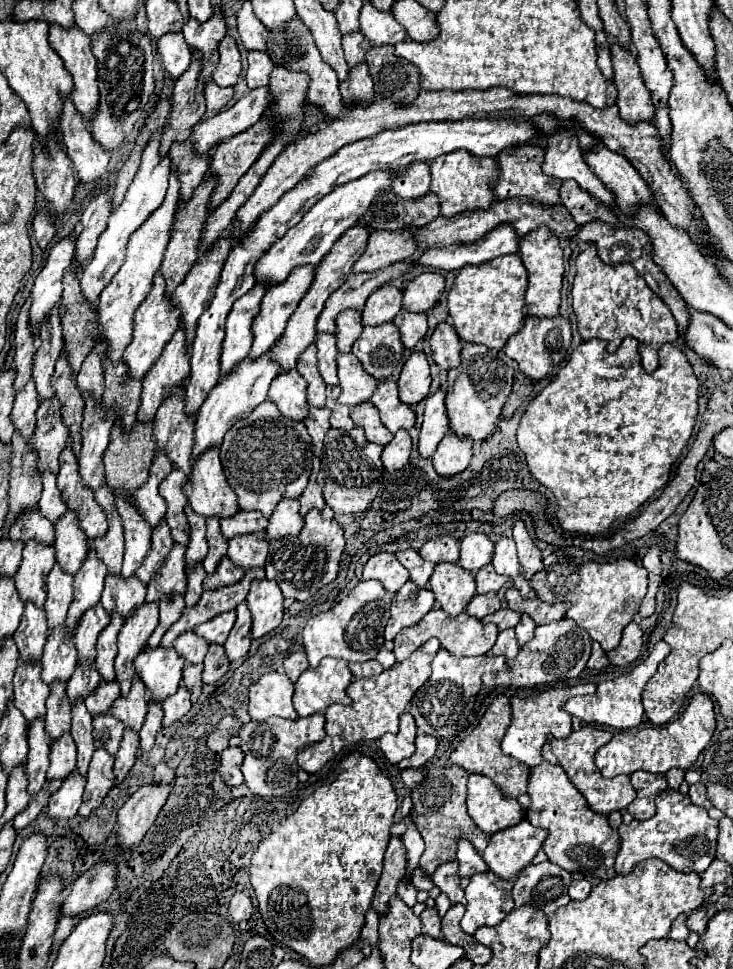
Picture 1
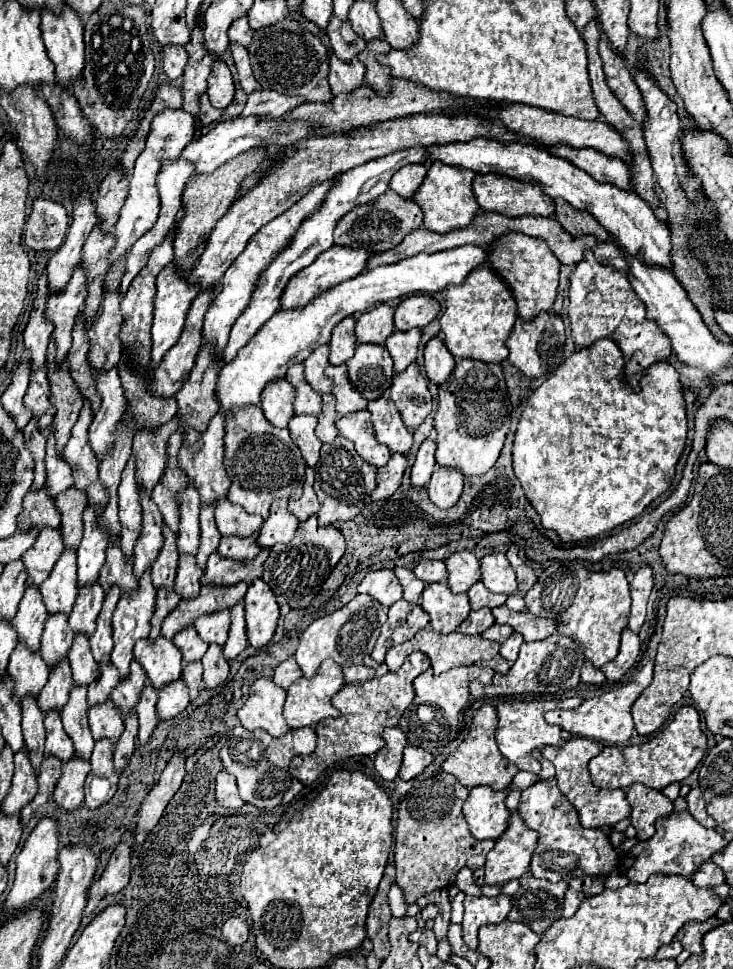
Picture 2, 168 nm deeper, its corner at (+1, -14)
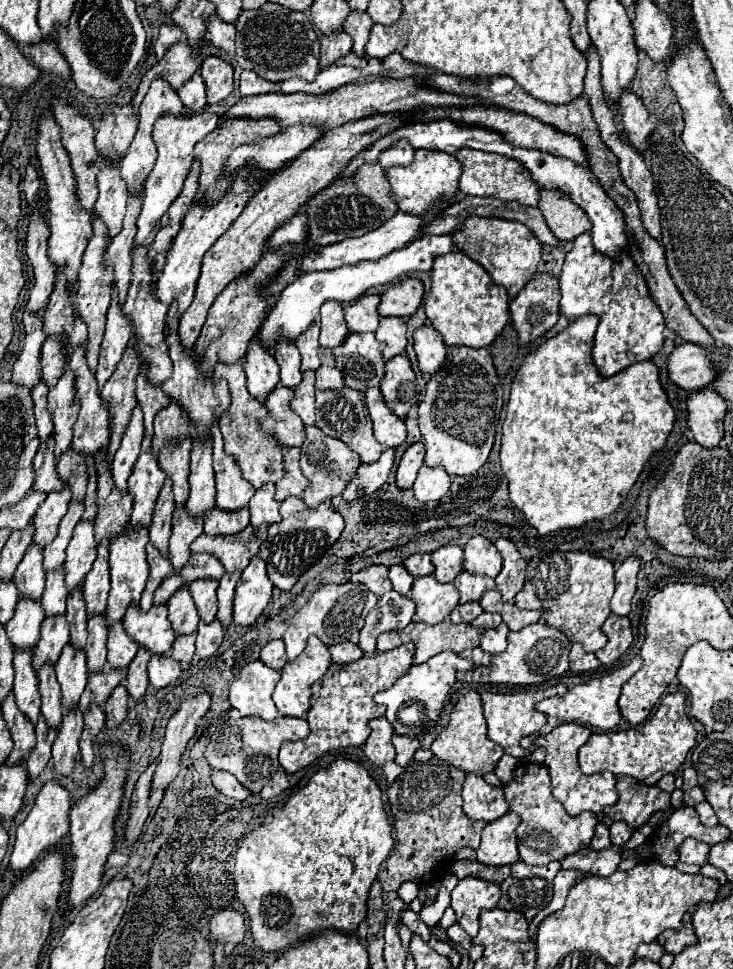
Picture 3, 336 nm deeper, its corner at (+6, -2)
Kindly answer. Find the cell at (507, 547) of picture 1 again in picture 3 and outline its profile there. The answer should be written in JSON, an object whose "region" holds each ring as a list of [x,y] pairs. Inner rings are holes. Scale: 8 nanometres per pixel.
{"region":[[[473,536],[465,546],[465,570],[495,578],[503,568],[503,556],[485,536]]]}

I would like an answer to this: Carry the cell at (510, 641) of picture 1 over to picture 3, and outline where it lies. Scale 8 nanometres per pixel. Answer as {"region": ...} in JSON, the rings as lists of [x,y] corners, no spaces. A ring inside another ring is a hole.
{"region":[[[479,647],[475,649],[465,650],[458,654],[460,657],[469,659],[474,666],[486,666],[491,661],[491,655],[482,651]]]}

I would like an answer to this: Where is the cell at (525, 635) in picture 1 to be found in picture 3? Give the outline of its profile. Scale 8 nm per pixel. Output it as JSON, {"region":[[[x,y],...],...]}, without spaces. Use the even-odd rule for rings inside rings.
{"region":[[[501,622],[497,628],[485,630],[485,634],[481,636],[479,646],[489,654],[499,654],[507,646],[507,634],[509,634],[509,628],[507,628],[505,622]]]}

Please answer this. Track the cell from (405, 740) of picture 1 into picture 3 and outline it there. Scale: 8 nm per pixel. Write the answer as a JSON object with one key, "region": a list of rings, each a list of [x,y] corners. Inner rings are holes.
{"region":[[[375,718],[369,722],[371,734],[365,742],[365,754],[375,766],[385,766],[385,762],[395,758],[395,746],[391,742],[393,730],[387,718]]]}

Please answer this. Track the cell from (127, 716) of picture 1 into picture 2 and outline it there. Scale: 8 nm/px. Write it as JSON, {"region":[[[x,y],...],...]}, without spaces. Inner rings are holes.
{"region":[[[132,660],[128,678],[120,680],[118,686],[116,686],[116,688],[112,690],[112,694],[110,694],[110,700],[116,702],[116,706],[118,706],[120,712],[122,712],[122,718],[126,718],[126,716],[134,710],[134,706],[136,706],[136,702],[138,702],[138,698],[140,698],[140,690],[142,690],[142,686],[144,686],[144,682],[146,682],[144,668],[142,668],[136,660]]]}

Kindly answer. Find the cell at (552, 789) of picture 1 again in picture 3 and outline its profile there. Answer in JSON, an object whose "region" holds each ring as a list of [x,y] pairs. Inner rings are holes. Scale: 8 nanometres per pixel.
{"region":[[[519,762],[515,768],[515,778],[505,784],[505,798],[509,808],[521,816],[521,824],[517,828],[517,848],[519,856],[525,864],[533,866],[547,866],[553,860],[563,860],[583,848],[589,848],[591,838],[595,834],[597,816],[585,812],[577,818],[571,818],[561,802],[551,794],[549,772],[543,764]]]}

